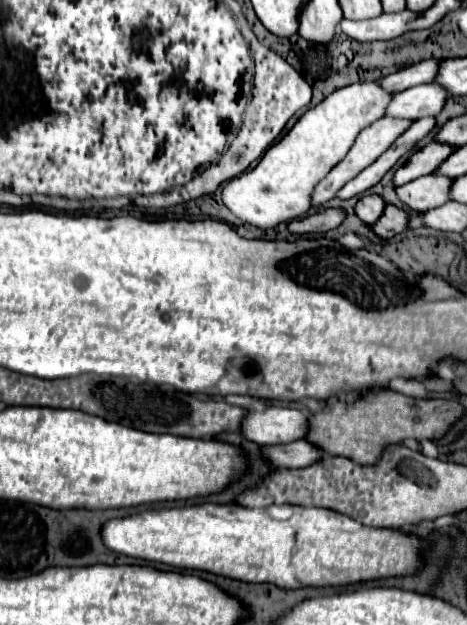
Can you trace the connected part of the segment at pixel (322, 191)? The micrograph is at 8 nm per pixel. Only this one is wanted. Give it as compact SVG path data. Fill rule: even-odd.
M386 115L386 117L378 119L378 121L374 121L372 125L368 125L368 127L358 135L358 139L356 139L356 143L352 145L352 149L348 151L348 155L346 155L346 157L328 173L328 177L324 177L324 181L320 181L320 185L314 189L314 193L312 193L314 205L322 205L322 203L334 199L336 193L340 191L340 187L344 187L344 185L346 185L348 181L352 181L360 171L364 171L368 165L372 165L410 125L412 125L412 121L408 121L408 119L398 119L398 117L390 117L390 115Z

